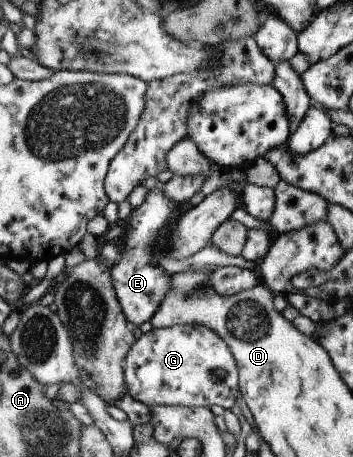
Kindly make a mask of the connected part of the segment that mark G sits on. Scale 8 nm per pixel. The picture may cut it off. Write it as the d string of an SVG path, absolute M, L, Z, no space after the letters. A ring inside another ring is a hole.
M182 325L166 330L152 329L150 333L142 335L131 353L127 355L125 379L128 391L137 401L149 406L204 406L219 405L222 408L234 407L239 393L239 367L233 351L229 345L215 332L206 326Z

